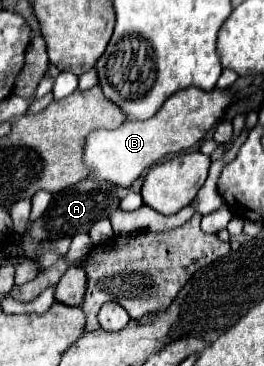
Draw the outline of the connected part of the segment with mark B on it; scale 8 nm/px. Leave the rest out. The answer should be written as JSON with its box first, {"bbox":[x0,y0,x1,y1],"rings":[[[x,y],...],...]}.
{"bbox":[82,88,230,188],"rings":[[[186,88],[170,96],[164,106],[148,120],[124,122],[114,130],[90,132],[82,152],[82,160],[90,170],[88,178],[120,188],[130,188],[146,168],[156,164],[166,154],[188,150],[198,140],[204,139],[204,134],[217,123],[228,102],[230,94],[224,90],[214,88],[212,92],[204,92],[200,88]]]}

